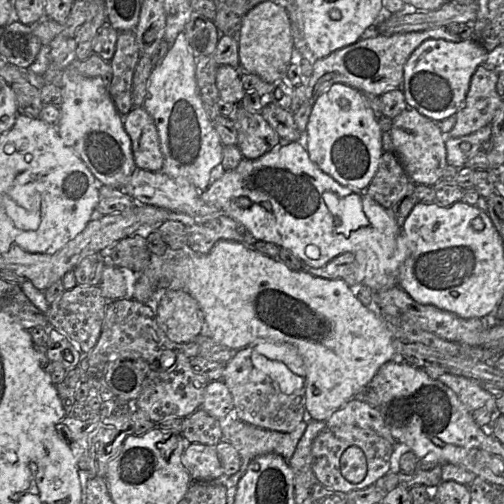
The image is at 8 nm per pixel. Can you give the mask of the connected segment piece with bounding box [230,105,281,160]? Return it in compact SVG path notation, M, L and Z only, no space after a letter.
M239 105L230 116L236 124L238 147L247 159L257 159L281 144L281 138L261 112L250 112Z

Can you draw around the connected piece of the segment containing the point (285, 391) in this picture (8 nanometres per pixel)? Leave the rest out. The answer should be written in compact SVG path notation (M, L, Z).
M266 340L255 345L255 347L244 347L235 352L232 359L224 365L224 372L222 380L227 385L231 392L234 402L234 416L246 423L254 426L269 429L279 432L291 432L293 431L302 421L305 414L305 371L303 358L298 354L296 348L287 344L279 344L274 340Z

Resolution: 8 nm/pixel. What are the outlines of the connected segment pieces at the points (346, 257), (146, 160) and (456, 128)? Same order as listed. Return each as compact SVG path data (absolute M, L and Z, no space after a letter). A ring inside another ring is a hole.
M344 253L321 268L313 268L303 262L302 271L325 279L341 279L350 287L359 285L357 269L358 264L355 256L352 253Z
M134 107L124 116L123 124L131 138L136 166L149 171L161 171L164 156L158 129L152 116L144 107Z
M484 65L476 69L465 101L455 115L456 123L445 137L458 138L474 133L487 125L491 126L502 104L496 91L498 75Z

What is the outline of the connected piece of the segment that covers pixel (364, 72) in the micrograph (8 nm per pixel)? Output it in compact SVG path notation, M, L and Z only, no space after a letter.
M442 28L393 35L382 35L371 30L358 42L334 51L326 57L316 59L310 83L307 86L306 99L302 106L293 114L298 130L305 135L316 100L335 83L343 83L360 92L379 97L387 91L397 88L402 89L406 61L412 52L428 39L442 39L456 43L462 41L460 35L447 32Z

